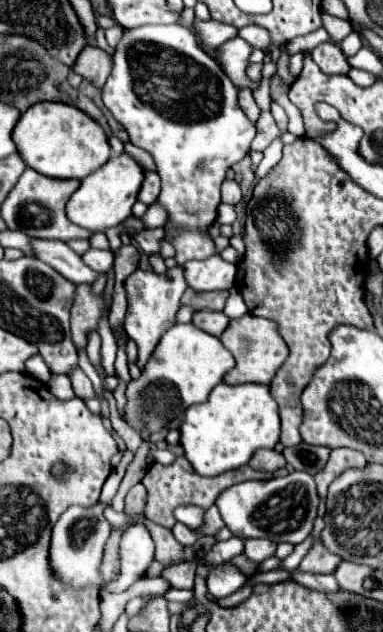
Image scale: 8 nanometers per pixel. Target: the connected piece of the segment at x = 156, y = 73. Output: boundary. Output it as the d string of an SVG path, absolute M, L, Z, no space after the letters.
M141 25L129 29L117 45L113 63L113 73L103 87L103 103L127 129L129 141L149 151L157 165L161 193L155 203L165 209L167 223L179 229L171 241L175 247L175 261L183 265L191 259L215 255L217 247L207 231L217 219L221 183L227 175L227 169L249 153L249 145L255 137L255 125L237 105L237 87L223 73L217 61L201 49L195 35L181 25Z

